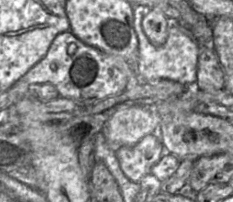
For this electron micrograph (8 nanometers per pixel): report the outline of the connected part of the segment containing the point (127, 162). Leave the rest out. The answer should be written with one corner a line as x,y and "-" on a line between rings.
156,139
142,149
117,149
117,155
120,159
123,172
130,180
136,183
143,182
143,178
148,174
152,174
152,168
161,158
169,154
171,153
164,145
162,139

